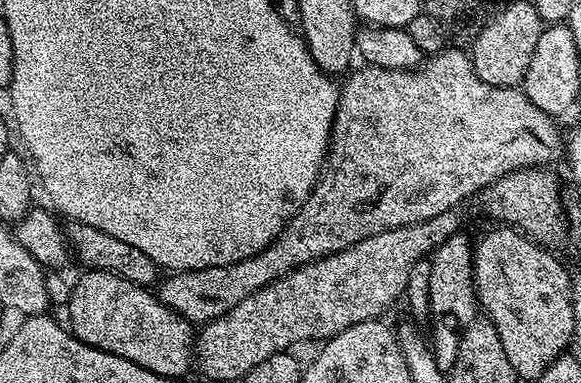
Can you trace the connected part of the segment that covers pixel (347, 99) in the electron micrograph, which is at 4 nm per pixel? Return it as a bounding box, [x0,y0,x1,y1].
[159,46,562,326]

